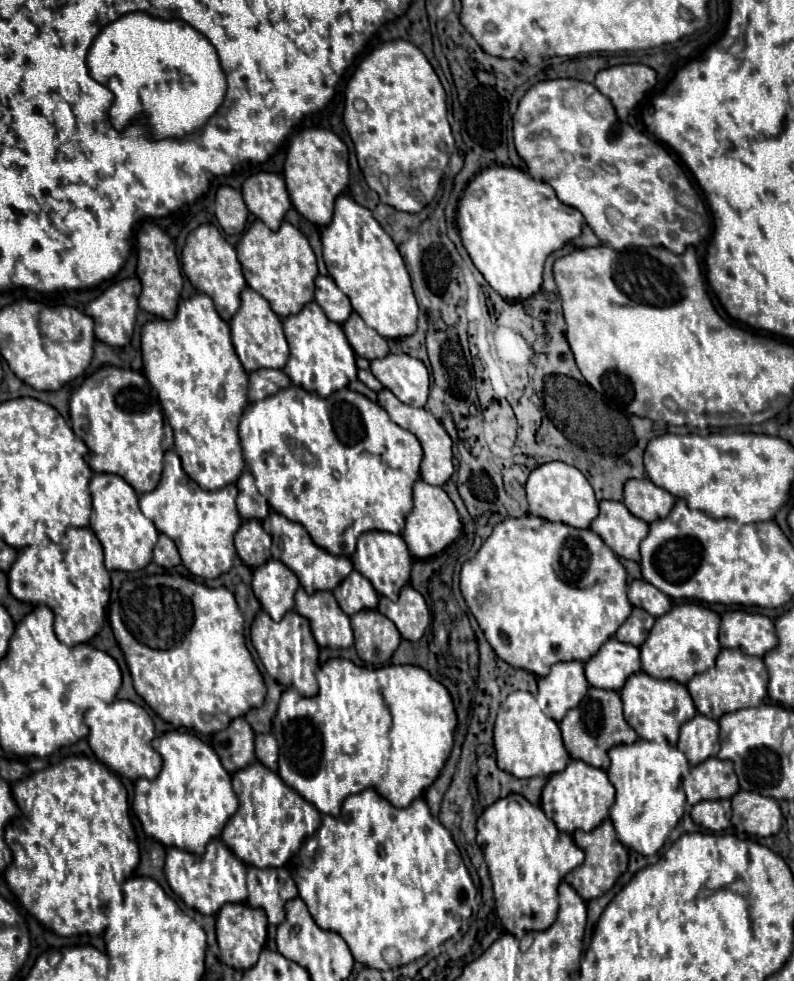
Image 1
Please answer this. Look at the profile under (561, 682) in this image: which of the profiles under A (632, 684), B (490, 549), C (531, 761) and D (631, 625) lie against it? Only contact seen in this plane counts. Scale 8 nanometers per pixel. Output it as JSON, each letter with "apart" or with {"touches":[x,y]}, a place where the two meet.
{"A":"apart","B":{"touches":[558,662]},"C":{"touches":[543,703]},"D":"apart"}

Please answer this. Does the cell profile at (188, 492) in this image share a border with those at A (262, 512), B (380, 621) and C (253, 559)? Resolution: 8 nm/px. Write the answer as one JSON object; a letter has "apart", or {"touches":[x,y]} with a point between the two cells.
{"A":{"touches":[235,503]},"B":"apart","C":{"touches":[233,541]}}

